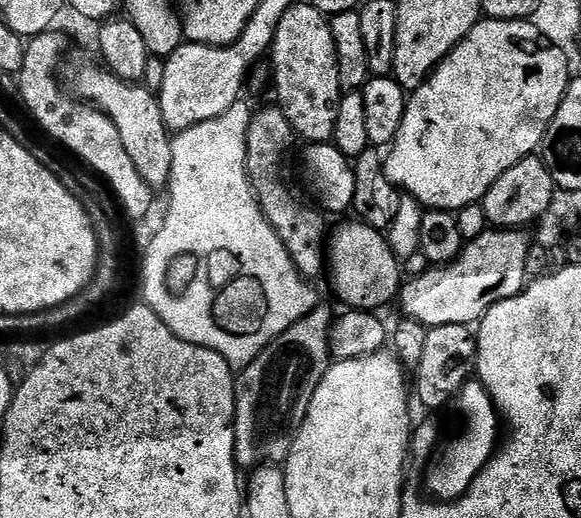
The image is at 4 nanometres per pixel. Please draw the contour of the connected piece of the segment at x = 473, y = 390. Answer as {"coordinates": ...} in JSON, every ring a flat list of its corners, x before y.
{"coordinates":[[470,378,463,386,455,404,456,407,461,407,461,412,465,415,465,429,462,430,461,437,441,457,438,455,424,473,426,474,424,487,428,495,441,502,458,500,464,496,466,490,473,485,477,475,486,468,490,458,499,448,499,439,497,440,499,413,491,394,485,389,480,379]]}

